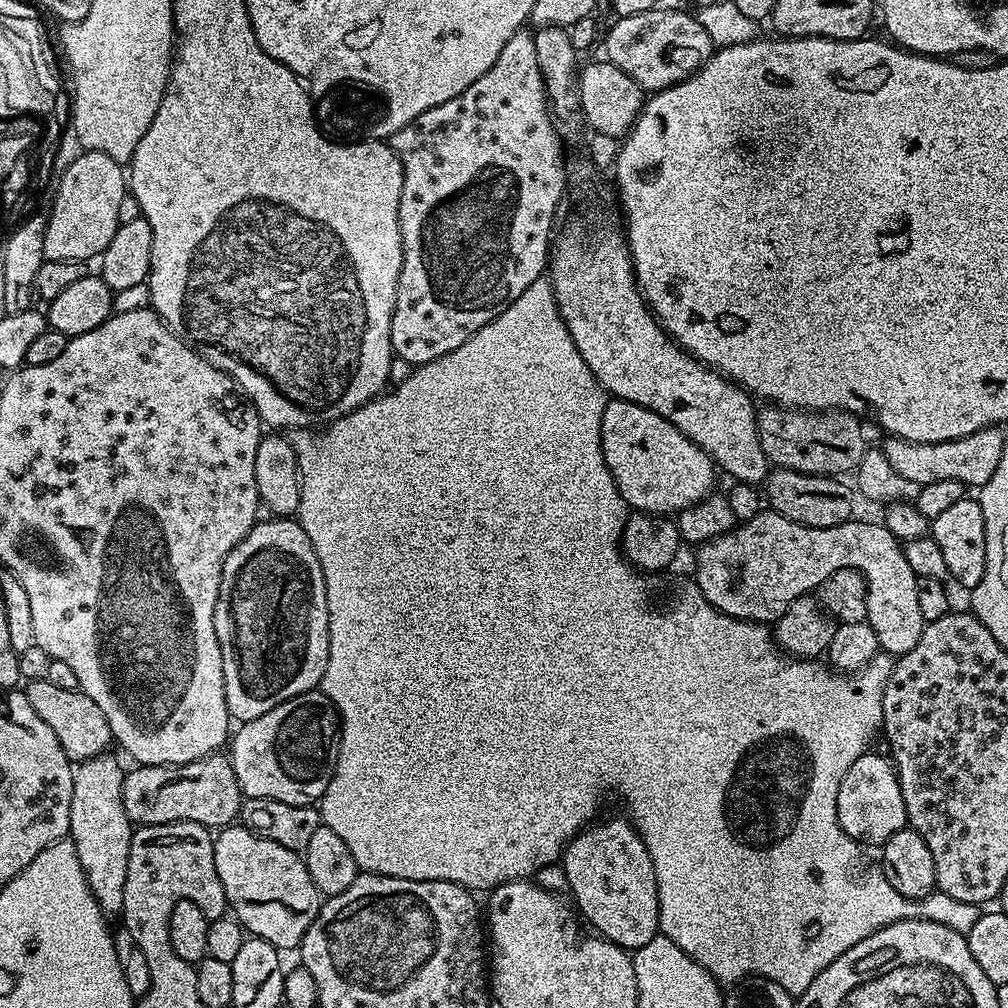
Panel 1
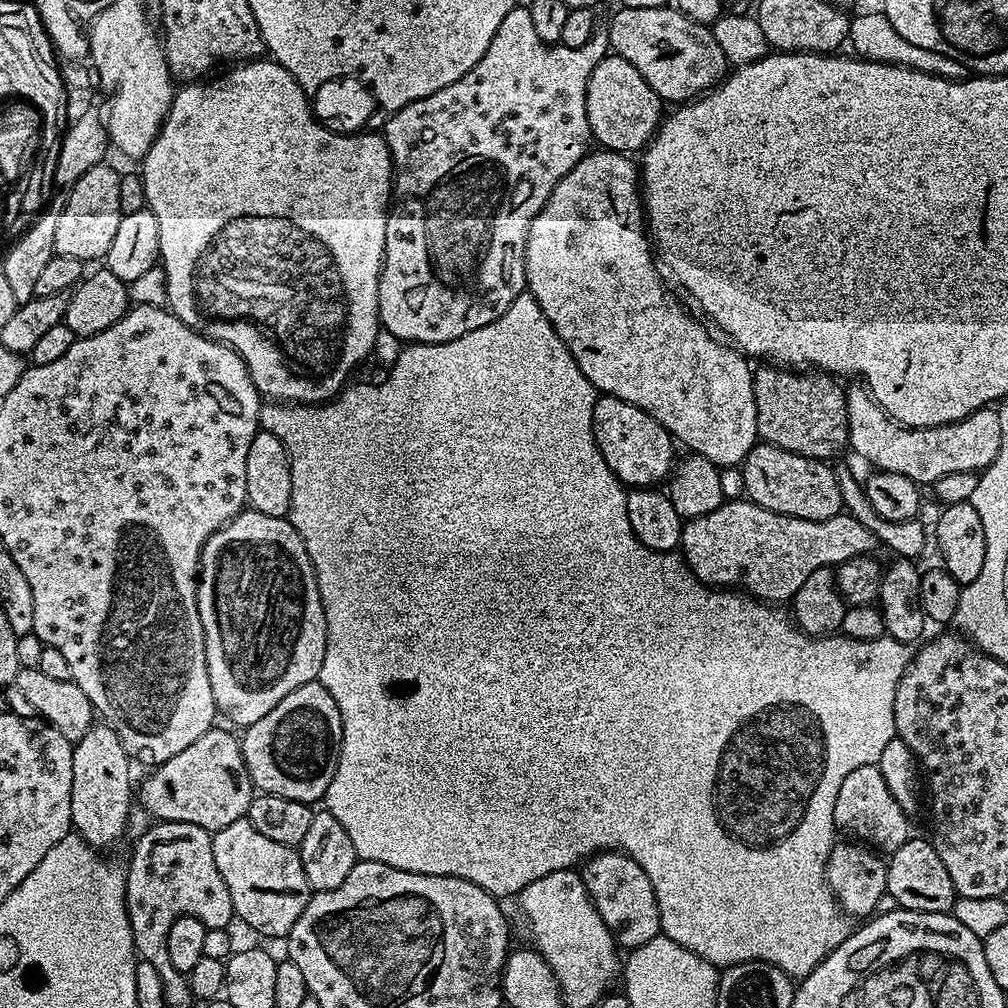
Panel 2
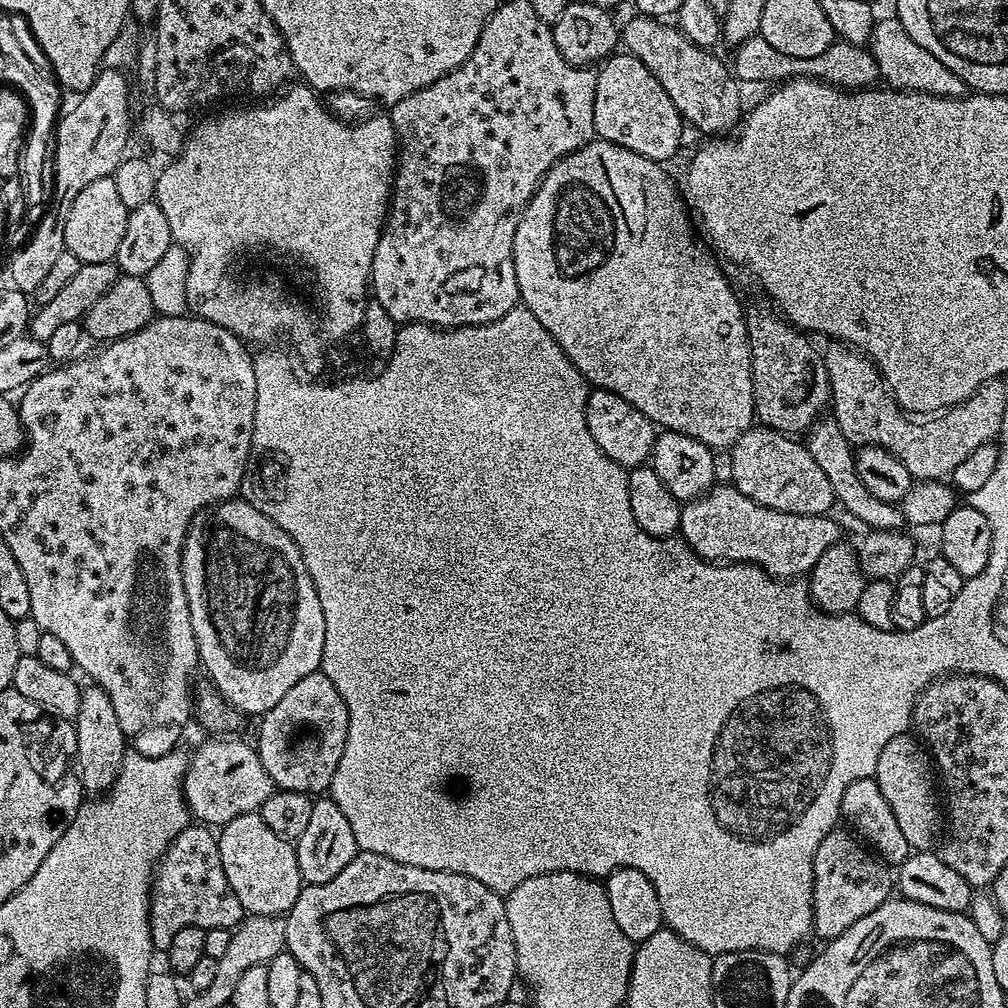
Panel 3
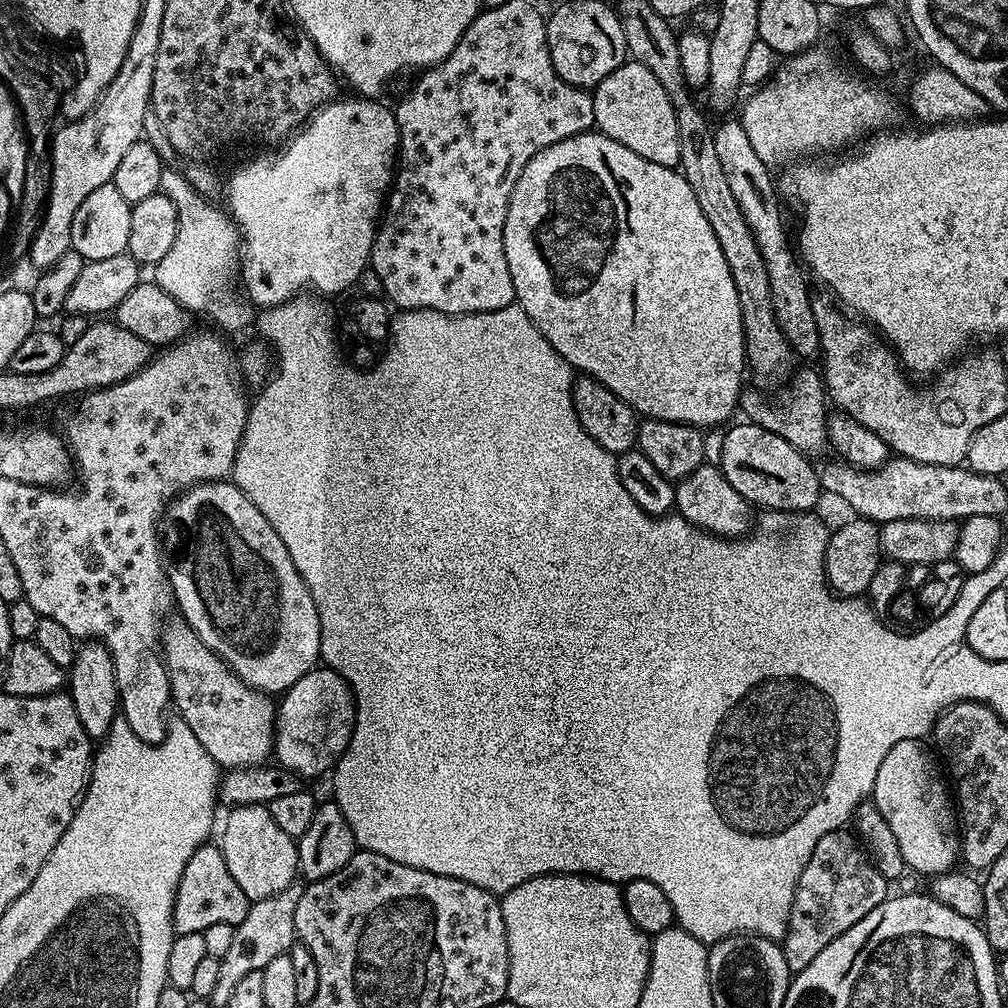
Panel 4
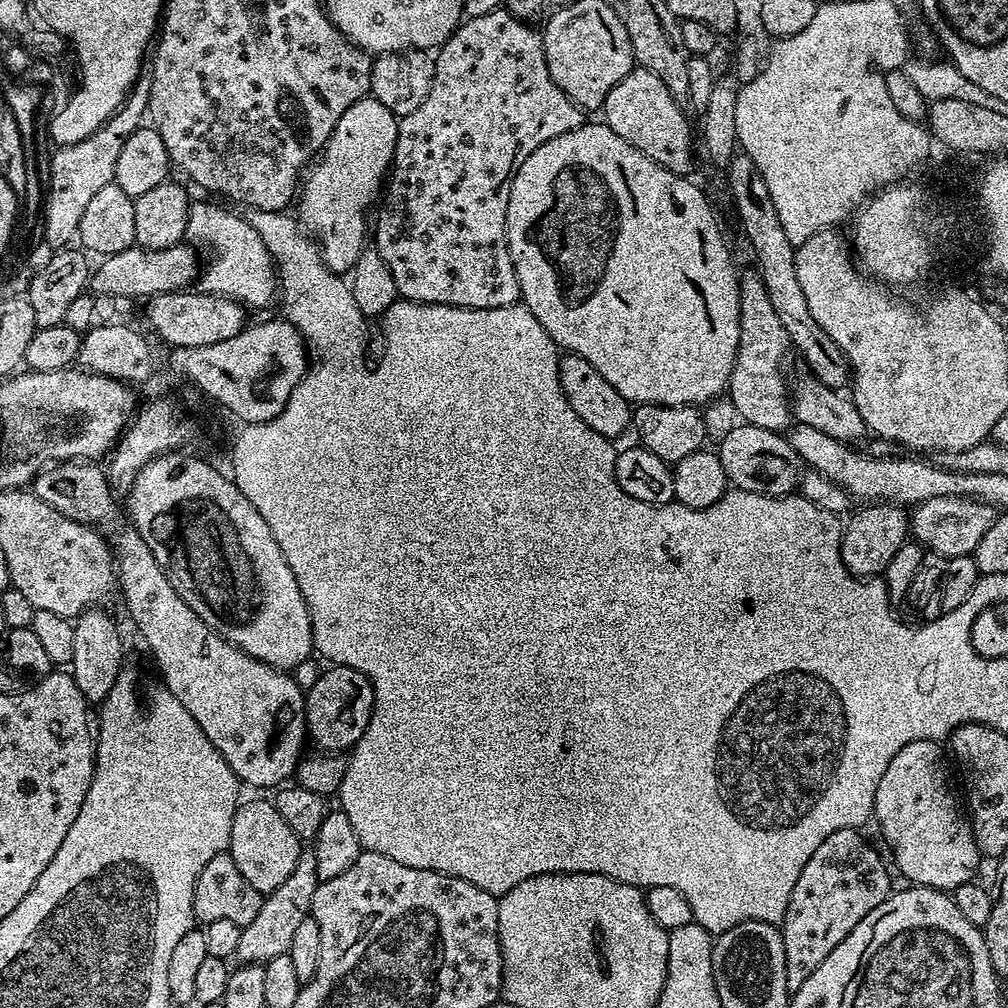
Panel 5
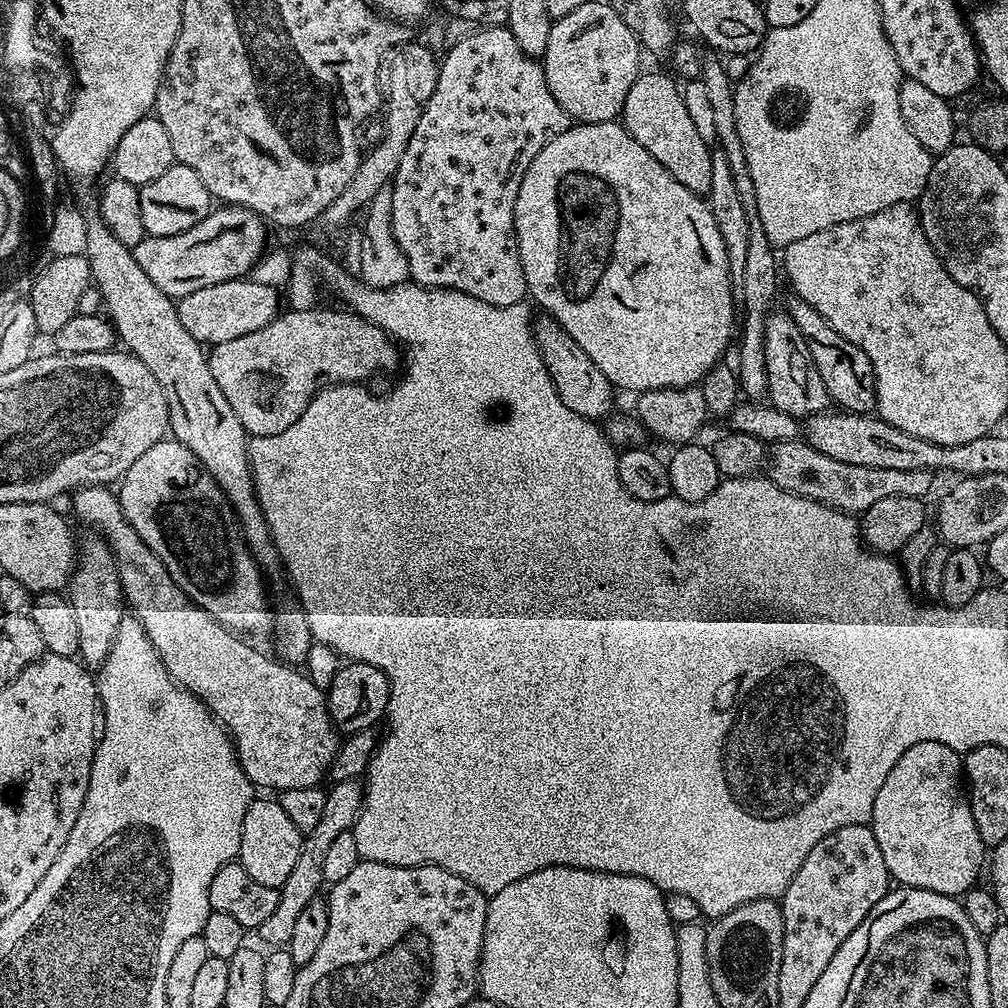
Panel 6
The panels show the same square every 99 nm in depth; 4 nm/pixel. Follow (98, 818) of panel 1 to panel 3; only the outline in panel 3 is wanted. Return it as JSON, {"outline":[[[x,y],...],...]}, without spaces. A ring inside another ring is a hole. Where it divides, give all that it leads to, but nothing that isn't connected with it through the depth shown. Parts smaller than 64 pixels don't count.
{"outline":[[[88,686],[80,693],[78,714],[74,723],[76,725],[74,764],[78,769],[81,789],[88,794],[103,794],[116,781],[126,751],[126,737],[122,725],[118,722],[118,713],[115,712],[114,706],[110,706],[110,698],[101,688]]]}

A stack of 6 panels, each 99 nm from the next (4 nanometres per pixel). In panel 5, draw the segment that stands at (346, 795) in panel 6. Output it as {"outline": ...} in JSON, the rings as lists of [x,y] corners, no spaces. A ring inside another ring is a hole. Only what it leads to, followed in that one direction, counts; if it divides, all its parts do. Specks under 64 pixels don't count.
{"outline":[[[310,850],[301,851],[298,866],[294,866],[290,878],[286,878],[282,886],[278,886],[273,892],[264,896],[254,922],[241,928],[235,959],[245,964],[266,965],[270,962],[270,958],[287,954],[290,950],[290,941],[294,939],[296,927],[300,925],[302,918],[306,918],[312,911],[314,890],[319,886],[320,881],[314,854]]]}

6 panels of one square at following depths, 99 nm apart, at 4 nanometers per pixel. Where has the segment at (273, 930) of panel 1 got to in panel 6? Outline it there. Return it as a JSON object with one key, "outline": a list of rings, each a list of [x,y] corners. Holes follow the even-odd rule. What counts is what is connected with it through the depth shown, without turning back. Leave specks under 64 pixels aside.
{"outline":[[[253,799],[251,806],[246,810],[246,818],[242,822],[242,842],[238,862],[254,878],[254,882],[262,882],[262,886],[280,889],[294,870],[294,862],[298,862],[300,848],[304,845],[304,836],[290,822],[286,810],[282,810],[279,799]]]}

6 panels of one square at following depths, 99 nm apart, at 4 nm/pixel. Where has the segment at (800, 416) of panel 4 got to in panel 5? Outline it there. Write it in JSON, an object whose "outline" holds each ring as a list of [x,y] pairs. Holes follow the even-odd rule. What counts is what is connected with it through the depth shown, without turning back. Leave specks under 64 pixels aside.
{"outline":[[[741,271],[738,276],[740,282],[738,354],[734,358],[734,370],[728,379],[726,396],[732,400],[735,409],[741,415],[743,423],[753,424],[765,430],[783,433],[793,423],[790,388],[786,383],[786,372],[784,376],[783,368],[784,355],[790,352],[790,345],[786,330],[782,330],[782,321],[779,320],[778,314],[770,302],[770,294],[766,294],[766,282],[760,277],[759,271],[751,271]]]}

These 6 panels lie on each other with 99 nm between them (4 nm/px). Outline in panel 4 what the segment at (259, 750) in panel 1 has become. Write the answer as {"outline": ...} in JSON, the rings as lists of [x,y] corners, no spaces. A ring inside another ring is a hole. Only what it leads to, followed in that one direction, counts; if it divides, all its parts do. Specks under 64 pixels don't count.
{"outline":[[[312,668],[279,697],[274,741],[275,763],[301,778],[331,773],[340,761],[340,753],[348,749],[354,725],[356,697],[352,694],[351,686],[333,668]]]}

